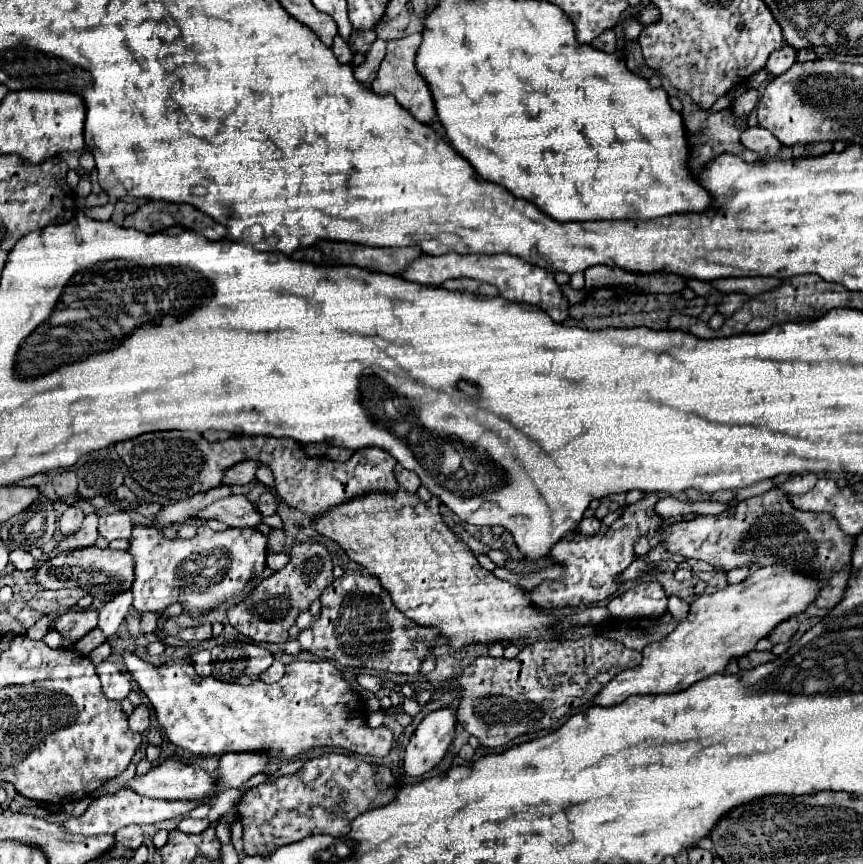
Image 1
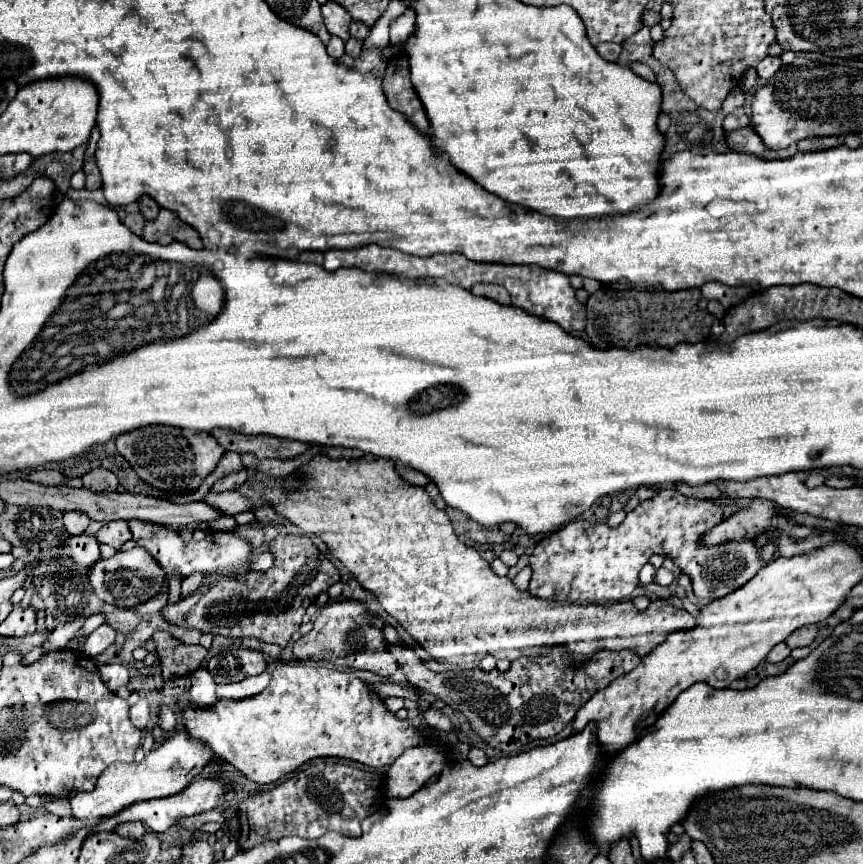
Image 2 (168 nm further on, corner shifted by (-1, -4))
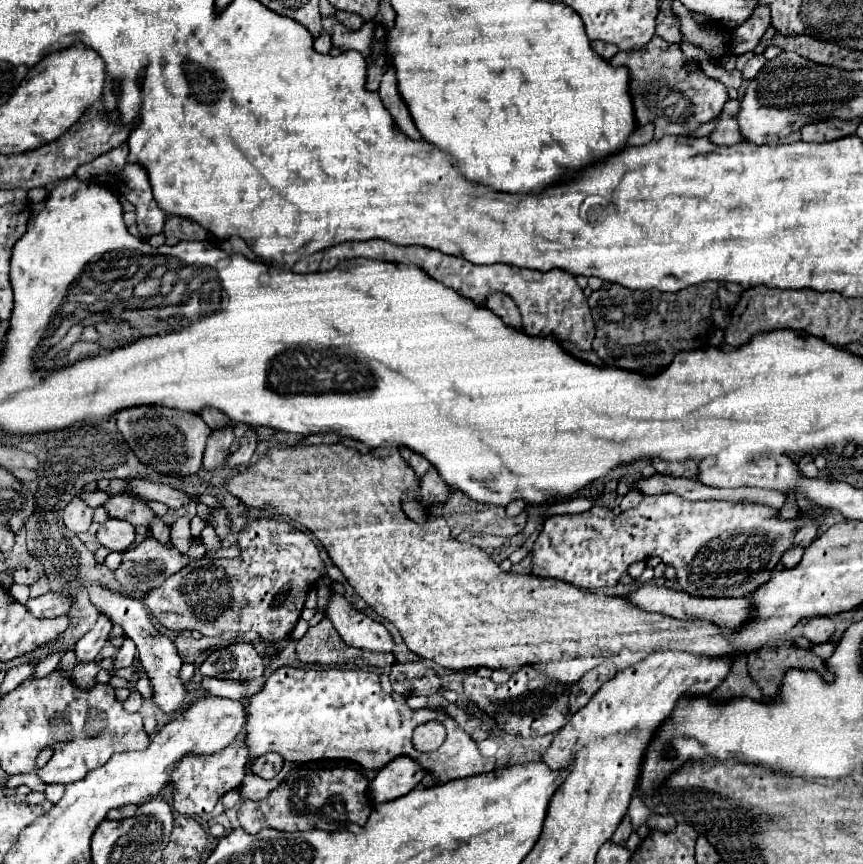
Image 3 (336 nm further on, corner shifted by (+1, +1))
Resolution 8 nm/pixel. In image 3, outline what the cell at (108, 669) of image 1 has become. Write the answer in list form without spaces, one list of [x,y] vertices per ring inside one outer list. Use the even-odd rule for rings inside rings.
[[[126,639],[126,641],[124,641],[124,645],[120,647],[120,651],[118,651],[116,659],[114,659],[114,669],[130,667],[130,665],[132,665],[132,661],[134,661],[134,657],[136,657],[136,645],[134,645],[134,641]]]

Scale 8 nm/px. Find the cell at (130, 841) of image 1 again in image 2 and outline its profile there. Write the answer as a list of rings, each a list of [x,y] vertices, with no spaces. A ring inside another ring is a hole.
[[[120,822],[120,826],[116,826],[116,830],[120,836],[128,836],[128,838],[140,838],[144,836],[146,828],[142,822]]]

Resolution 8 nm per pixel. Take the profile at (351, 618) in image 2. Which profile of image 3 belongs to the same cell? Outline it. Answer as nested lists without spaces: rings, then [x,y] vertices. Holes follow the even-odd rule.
[[[324,617],[318,625],[310,627],[306,635],[296,643],[296,653],[302,663],[318,665],[360,665],[370,669],[388,669],[394,665],[392,653],[374,653],[348,647],[338,637],[330,619]]]

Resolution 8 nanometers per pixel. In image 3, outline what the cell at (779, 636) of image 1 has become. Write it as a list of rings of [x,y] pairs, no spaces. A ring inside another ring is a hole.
[[[814,617],[802,627],[802,635],[812,643],[824,643],[834,635],[834,623],[828,617]]]

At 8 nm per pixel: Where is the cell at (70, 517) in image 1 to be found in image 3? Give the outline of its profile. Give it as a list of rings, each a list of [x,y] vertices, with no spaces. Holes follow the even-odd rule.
[[[74,497],[64,509],[64,525],[74,533],[88,531],[92,525],[92,509],[80,497]]]

